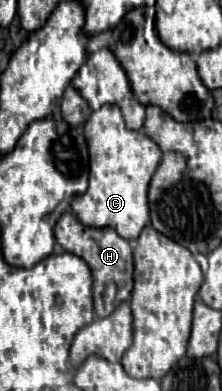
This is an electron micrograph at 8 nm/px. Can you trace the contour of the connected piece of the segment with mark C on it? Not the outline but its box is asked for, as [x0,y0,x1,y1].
[71,104,163,240]

